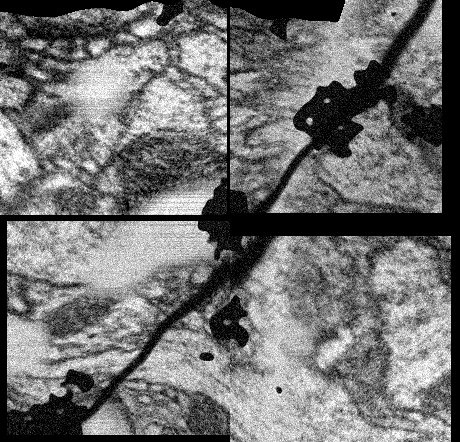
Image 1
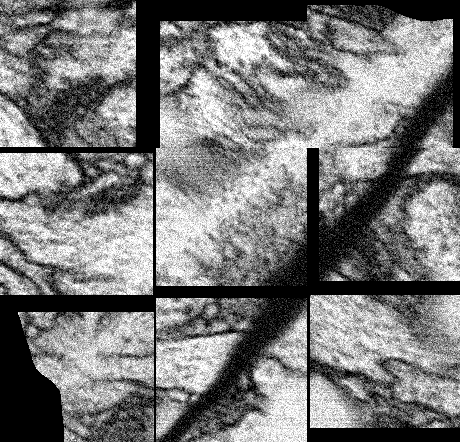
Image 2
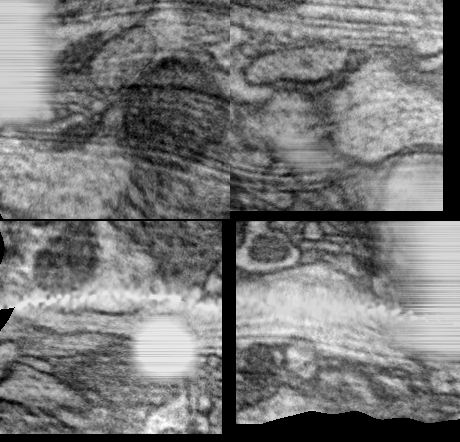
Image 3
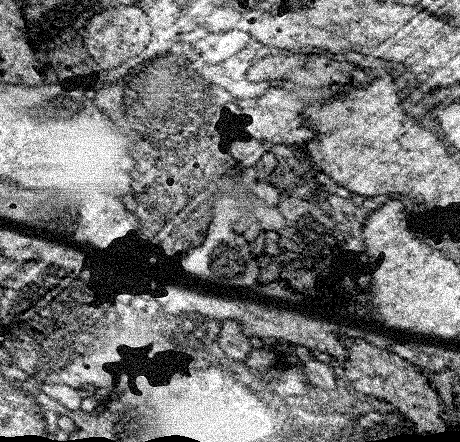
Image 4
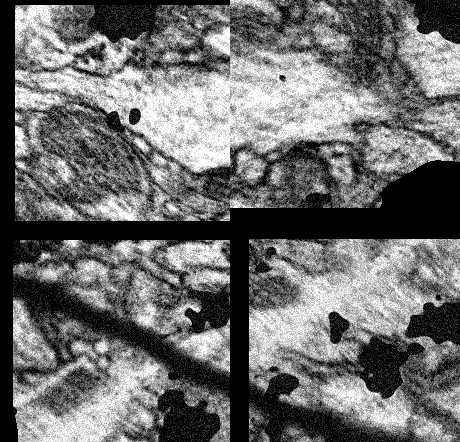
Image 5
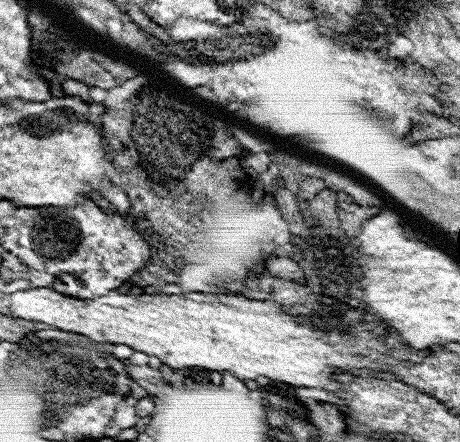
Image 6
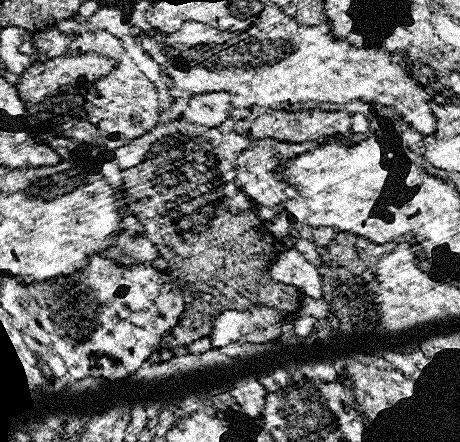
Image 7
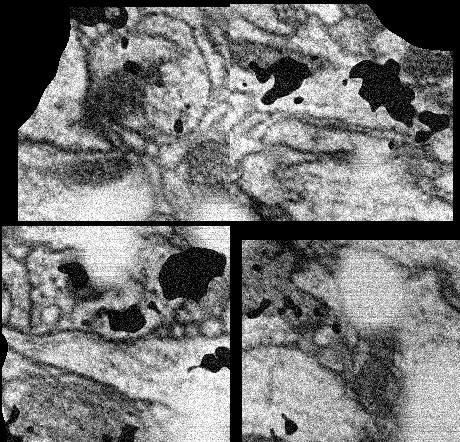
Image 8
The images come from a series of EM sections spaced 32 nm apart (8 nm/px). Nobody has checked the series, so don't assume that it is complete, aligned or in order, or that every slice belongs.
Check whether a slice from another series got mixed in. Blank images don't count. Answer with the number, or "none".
none

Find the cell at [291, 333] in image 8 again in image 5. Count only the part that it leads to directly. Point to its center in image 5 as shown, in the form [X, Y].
[245, 18]

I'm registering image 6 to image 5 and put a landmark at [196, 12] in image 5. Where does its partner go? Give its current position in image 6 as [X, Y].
[177, 253]

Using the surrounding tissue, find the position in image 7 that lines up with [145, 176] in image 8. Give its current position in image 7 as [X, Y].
[102, 184]

